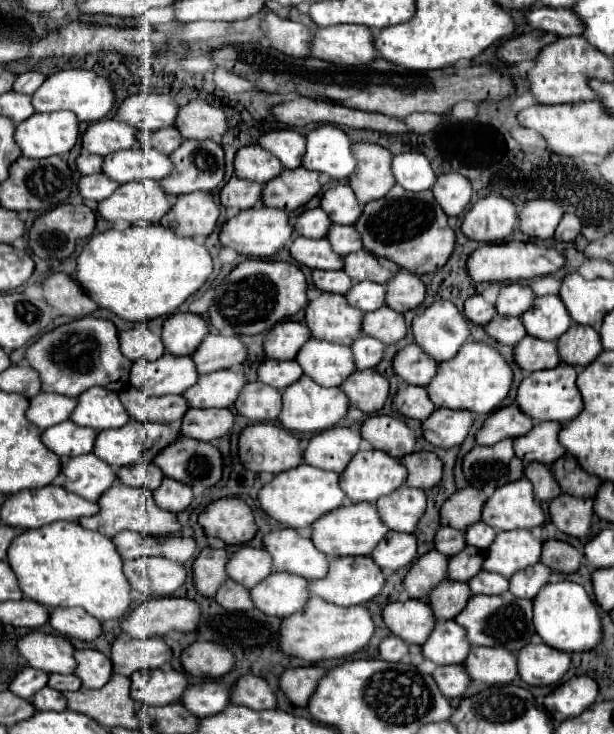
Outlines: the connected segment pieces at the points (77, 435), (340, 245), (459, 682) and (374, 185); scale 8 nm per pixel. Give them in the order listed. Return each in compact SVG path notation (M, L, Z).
M72 421L48 427L42 431L42 443L54 451L58 457L76 457L92 451L92 441L96 439L94 429L80 429Z
M332 225L326 239L332 245L332 251L338 255L348 255L352 251L360 251L360 235L356 235L356 229L352 225Z
M444 665L432 673L438 689L446 697L462 697L470 685L470 677L462 665Z
M354 143L352 155L356 159L356 169L350 175L350 187L360 205L366 205L376 197L384 197L384 193L388 193L396 183L392 181L390 171L392 153L374 143Z

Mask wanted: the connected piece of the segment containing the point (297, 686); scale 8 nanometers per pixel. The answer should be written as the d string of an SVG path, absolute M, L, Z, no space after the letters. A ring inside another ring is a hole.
M296 667L296 669L286 669L278 683L282 693L296 705L296 707L306 707L312 691L318 685L318 679L326 671L320 667Z

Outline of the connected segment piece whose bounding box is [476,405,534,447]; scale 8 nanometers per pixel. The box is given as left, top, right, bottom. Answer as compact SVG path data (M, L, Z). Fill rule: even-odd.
M516 405L496 409L488 419L482 423L482 427L476 431L476 443L478 445L494 445L496 441L502 441L506 437L518 437L522 433L528 433L532 429L534 419L526 417Z

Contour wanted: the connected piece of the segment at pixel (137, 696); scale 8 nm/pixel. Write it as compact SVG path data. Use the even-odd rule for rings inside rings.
M152 669L132 673L130 681L130 695L136 703L142 705L170 705L172 701L178 701L184 689L188 687L186 675L174 669Z

